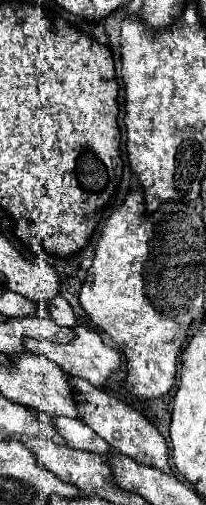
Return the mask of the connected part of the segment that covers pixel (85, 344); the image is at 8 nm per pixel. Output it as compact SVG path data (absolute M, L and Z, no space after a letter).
M77 326L75 328L77 338L69 344L55 344L55 342L47 342L47 340L27 340L25 346L27 350L35 352L35 354L43 354L49 360L53 360L55 364L59 364L67 374L75 376L75 378L83 378L87 382L91 382L95 388L103 388L107 390L107 380L111 374L115 374L121 366L121 354L115 348L109 348L101 342L101 336L97 332L87 330L85 326Z

